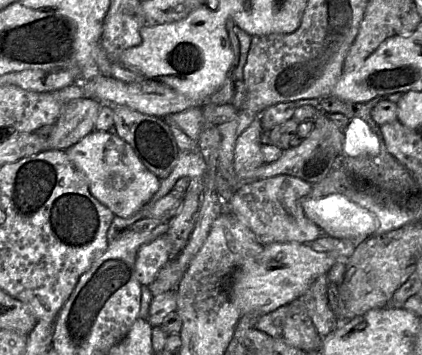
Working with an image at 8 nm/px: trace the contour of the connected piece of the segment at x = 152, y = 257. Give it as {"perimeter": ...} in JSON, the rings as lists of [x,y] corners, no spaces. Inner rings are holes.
{"perimeter":[[[166,236],[141,245],[135,262],[136,276],[141,285],[149,285],[169,260],[170,242]]]}

